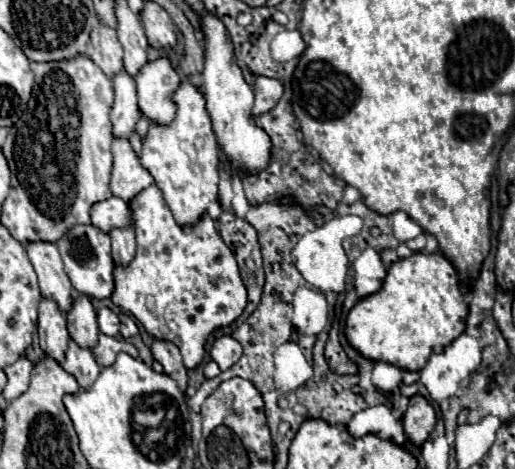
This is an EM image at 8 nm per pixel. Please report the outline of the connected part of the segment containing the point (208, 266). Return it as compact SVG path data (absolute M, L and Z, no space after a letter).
M156 185L138 193L128 205L136 225L136 255L126 267L114 265L114 293L110 299L114 305L120 305L124 313L136 317L152 337L172 341L182 353L184 367L194 369L202 363L208 335L218 327L230 325L246 307L246 287L240 279L236 259L230 247L222 241L208 213L204 213L194 225L178 225Z

